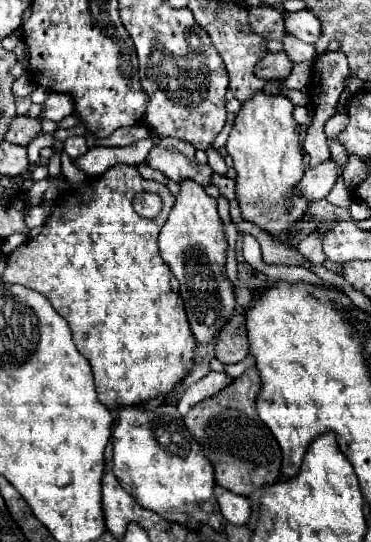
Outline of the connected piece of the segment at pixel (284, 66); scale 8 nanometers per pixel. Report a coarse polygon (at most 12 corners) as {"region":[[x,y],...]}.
{"region":[[285,52],[267,54],[257,62],[255,76],[287,78],[291,62]]}

